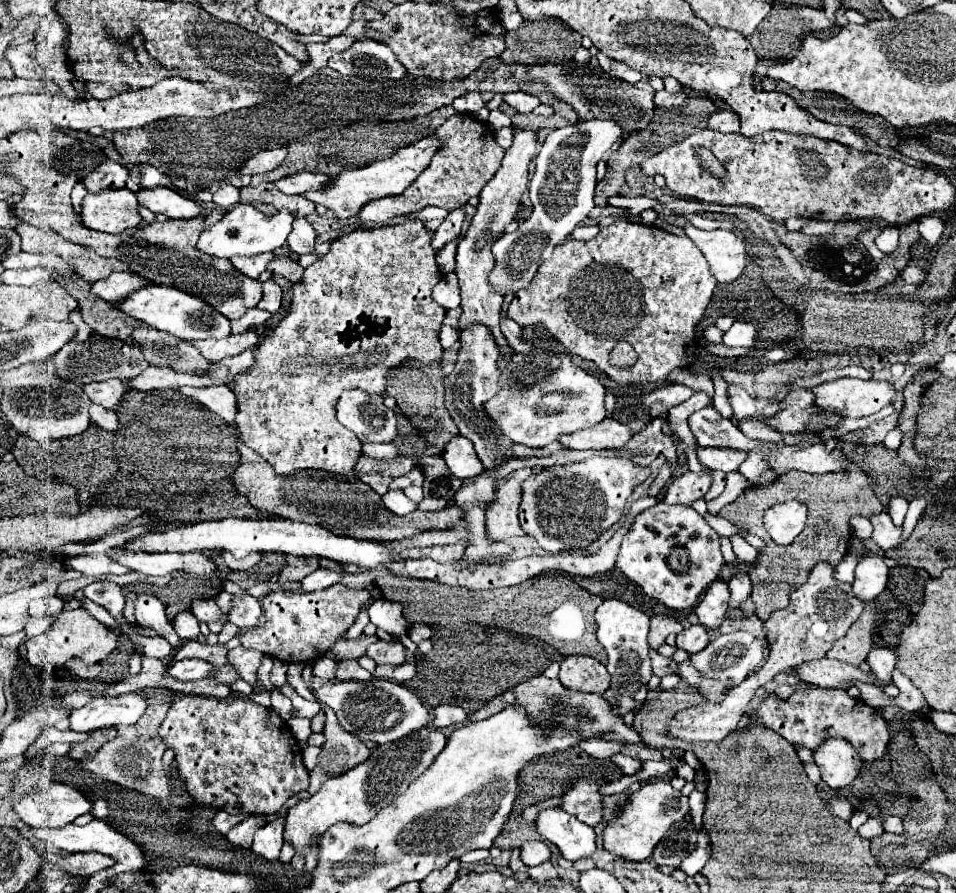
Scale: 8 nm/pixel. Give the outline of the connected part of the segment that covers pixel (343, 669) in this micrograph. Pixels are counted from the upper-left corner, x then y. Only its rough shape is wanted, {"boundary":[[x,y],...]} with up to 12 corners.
{"boundary":[[341,661],[339,679],[367,679],[371,673],[357,661]]}

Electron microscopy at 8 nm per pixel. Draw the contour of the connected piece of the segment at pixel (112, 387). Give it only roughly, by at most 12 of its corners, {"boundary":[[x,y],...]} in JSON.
{"boundary":[[119,379],[89,383],[85,395],[113,409],[127,387]]}

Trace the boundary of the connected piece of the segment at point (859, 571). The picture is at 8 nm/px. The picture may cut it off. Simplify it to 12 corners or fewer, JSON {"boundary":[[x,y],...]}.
{"boundary":[[877,555],[855,567],[853,593],[871,601],[887,587],[889,567]]}

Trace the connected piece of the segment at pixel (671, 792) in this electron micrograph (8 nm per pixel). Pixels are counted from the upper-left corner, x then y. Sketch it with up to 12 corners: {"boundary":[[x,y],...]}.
{"boundary":[[667,781],[647,783],[605,827],[605,849],[645,861],[687,797]]}

